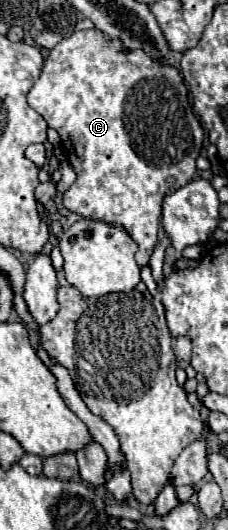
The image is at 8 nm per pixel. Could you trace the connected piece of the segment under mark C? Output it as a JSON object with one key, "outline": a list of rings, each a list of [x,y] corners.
{"outline":[[[75,31],[49,51],[41,77],[31,87],[27,101],[47,125],[59,133],[61,151],[77,173],[77,181],[63,193],[63,205],[83,219],[97,219],[123,227],[139,245],[135,261],[147,265],[157,245],[163,199],[191,181],[195,159],[201,153],[205,137],[177,69],[151,61],[143,51],[123,53],[121,43],[105,41],[101,31]]]}

